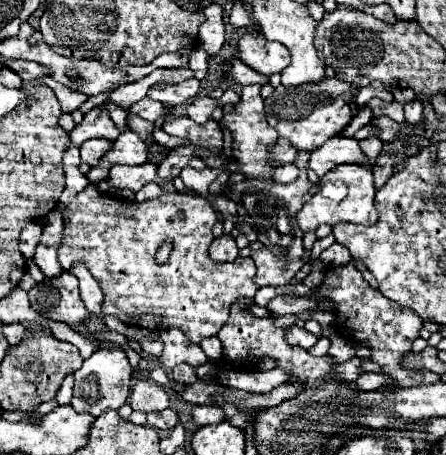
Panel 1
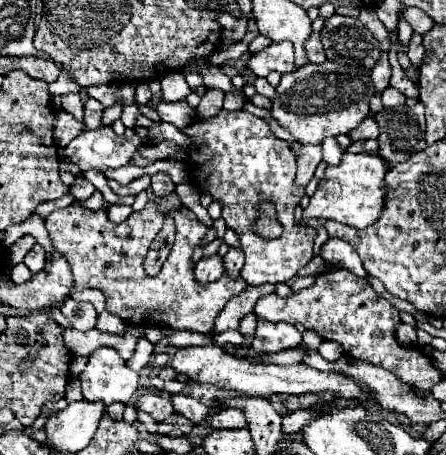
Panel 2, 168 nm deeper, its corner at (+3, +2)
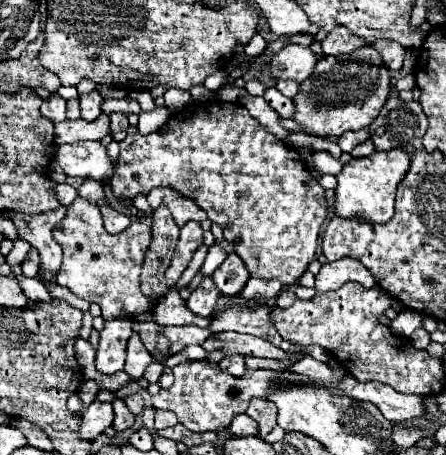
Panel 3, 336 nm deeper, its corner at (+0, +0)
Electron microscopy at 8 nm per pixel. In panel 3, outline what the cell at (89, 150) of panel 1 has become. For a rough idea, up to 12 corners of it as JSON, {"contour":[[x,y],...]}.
{"contour":[[101,141],[57,147],[71,177],[111,179],[115,163]]}

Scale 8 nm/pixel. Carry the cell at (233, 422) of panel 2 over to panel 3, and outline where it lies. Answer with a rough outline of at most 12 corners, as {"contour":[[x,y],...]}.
{"contour":[[241,413],[231,421],[229,433],[257,435],[257,423]]}

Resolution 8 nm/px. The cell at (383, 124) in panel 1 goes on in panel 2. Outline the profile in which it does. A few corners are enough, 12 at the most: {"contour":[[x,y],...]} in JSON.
{"contour":[[366,117],[352,133],[352,141],[376,139],[378,125]]}

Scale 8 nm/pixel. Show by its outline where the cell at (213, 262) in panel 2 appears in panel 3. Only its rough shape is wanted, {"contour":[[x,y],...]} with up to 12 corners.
{"contour":[[211,275],[187,299],[197,315],[213,315],[219,289]]}

